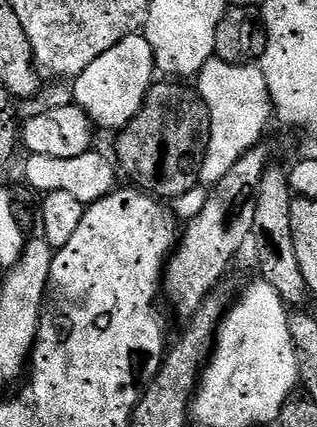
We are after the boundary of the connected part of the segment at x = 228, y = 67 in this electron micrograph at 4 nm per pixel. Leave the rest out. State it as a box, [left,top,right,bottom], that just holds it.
[197,57,273,187]

